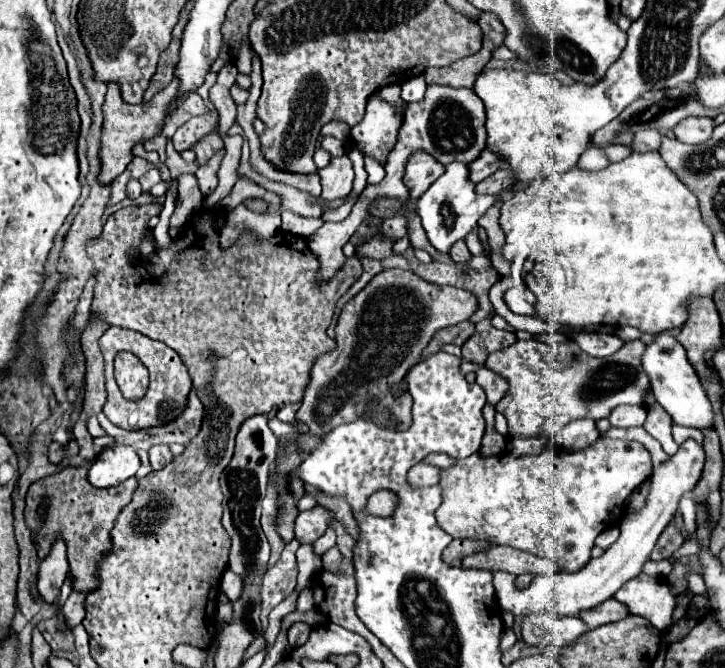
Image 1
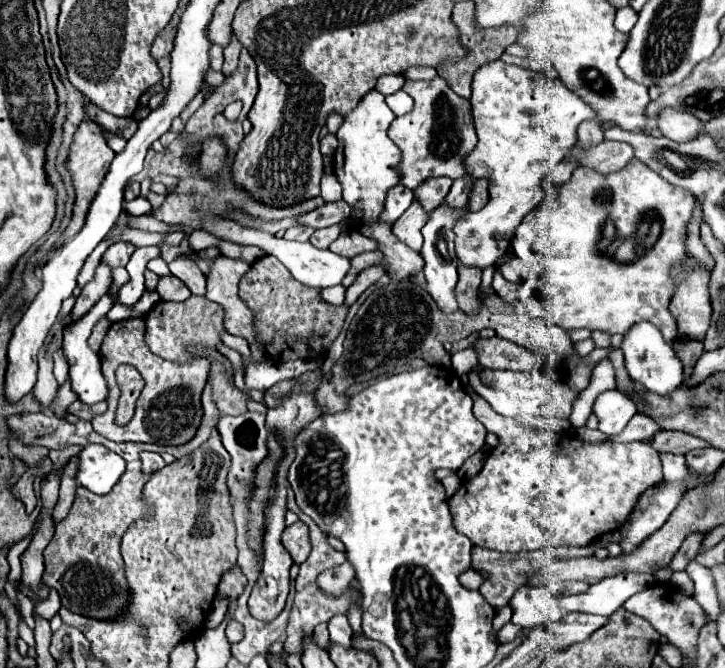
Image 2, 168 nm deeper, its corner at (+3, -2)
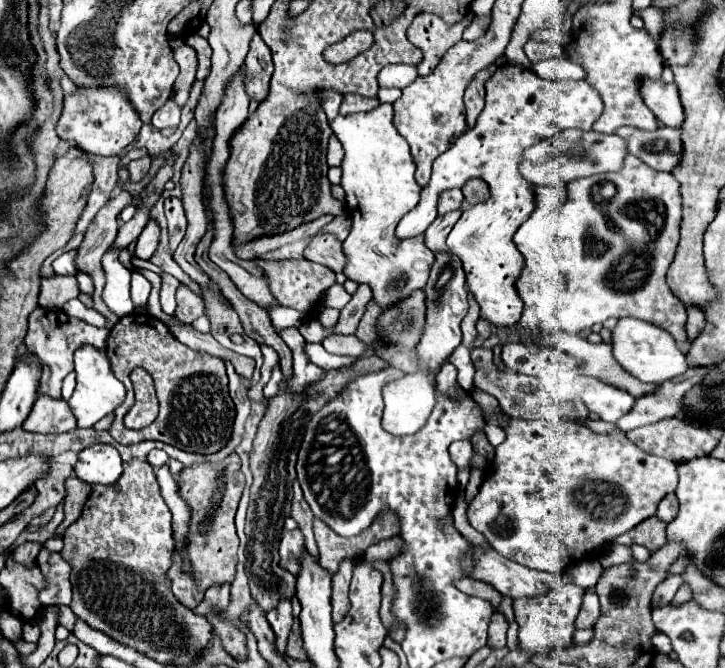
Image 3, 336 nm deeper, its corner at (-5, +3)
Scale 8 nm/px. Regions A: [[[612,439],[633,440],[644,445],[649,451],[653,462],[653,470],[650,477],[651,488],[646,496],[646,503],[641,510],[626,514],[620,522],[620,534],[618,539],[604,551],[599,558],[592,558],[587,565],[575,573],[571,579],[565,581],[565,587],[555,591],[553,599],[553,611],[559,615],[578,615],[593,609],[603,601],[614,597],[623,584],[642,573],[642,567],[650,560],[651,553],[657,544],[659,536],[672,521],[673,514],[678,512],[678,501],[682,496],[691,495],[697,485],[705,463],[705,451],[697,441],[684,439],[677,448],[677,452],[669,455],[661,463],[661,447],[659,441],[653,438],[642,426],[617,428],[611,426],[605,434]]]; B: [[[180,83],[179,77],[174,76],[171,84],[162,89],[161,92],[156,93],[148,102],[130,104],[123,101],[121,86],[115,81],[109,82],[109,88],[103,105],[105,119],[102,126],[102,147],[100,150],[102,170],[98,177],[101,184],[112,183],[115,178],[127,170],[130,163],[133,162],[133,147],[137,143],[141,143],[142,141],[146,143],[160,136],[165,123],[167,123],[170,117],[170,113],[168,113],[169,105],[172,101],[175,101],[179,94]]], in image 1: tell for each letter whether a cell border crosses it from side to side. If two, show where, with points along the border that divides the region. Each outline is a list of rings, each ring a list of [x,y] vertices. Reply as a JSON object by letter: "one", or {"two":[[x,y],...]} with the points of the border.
{"A":"one","B":"one"}

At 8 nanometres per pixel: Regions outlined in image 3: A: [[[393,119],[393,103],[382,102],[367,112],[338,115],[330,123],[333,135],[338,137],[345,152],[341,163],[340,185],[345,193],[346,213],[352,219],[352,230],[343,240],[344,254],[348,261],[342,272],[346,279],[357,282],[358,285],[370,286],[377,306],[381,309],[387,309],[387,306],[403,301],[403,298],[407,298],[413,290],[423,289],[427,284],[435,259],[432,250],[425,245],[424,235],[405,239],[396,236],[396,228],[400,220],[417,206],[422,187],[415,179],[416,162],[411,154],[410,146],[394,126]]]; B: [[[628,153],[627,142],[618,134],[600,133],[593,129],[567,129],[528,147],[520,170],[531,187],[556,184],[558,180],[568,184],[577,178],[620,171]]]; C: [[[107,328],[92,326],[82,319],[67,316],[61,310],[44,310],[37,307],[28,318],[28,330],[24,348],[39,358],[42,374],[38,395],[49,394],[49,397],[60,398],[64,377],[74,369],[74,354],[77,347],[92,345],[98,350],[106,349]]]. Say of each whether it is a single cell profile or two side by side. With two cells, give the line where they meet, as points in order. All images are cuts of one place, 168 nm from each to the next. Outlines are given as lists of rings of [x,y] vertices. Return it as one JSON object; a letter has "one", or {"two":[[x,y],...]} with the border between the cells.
{"A":"one","B":"one","C":"one"}

